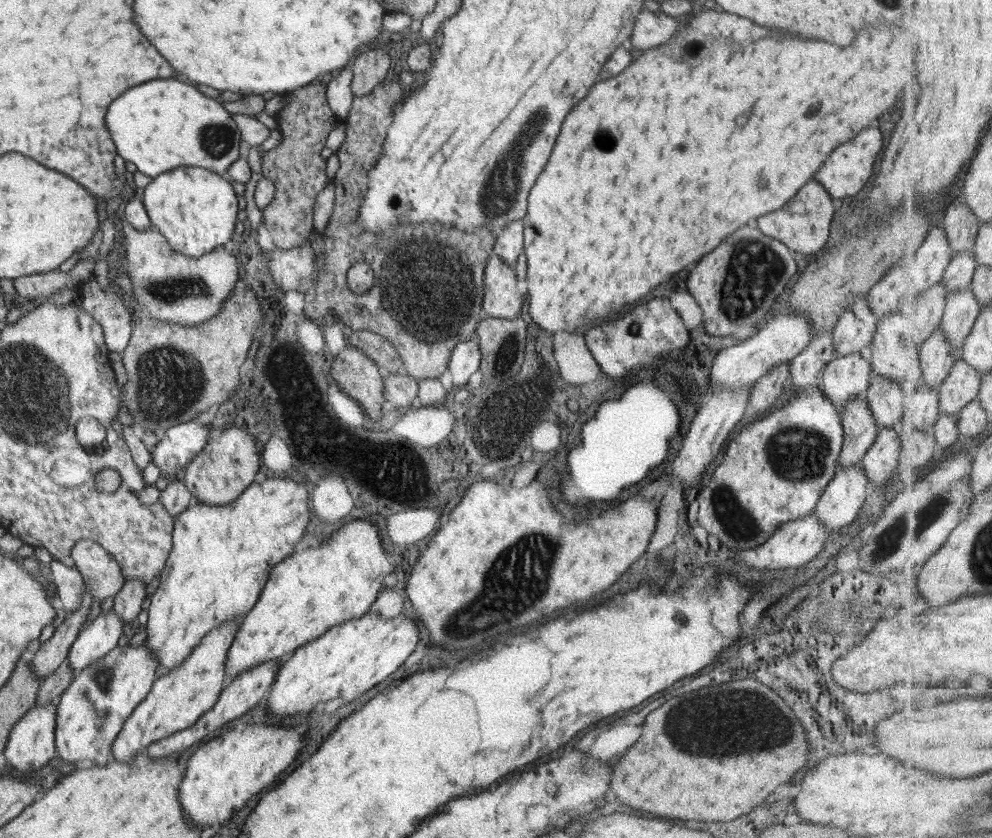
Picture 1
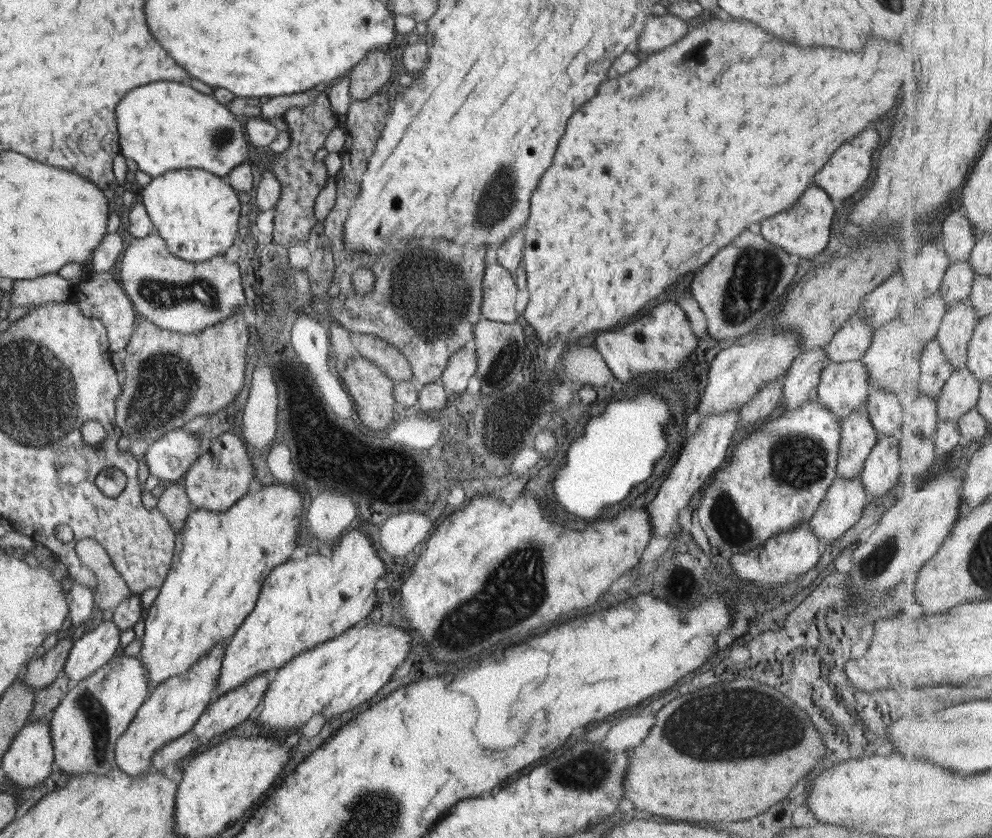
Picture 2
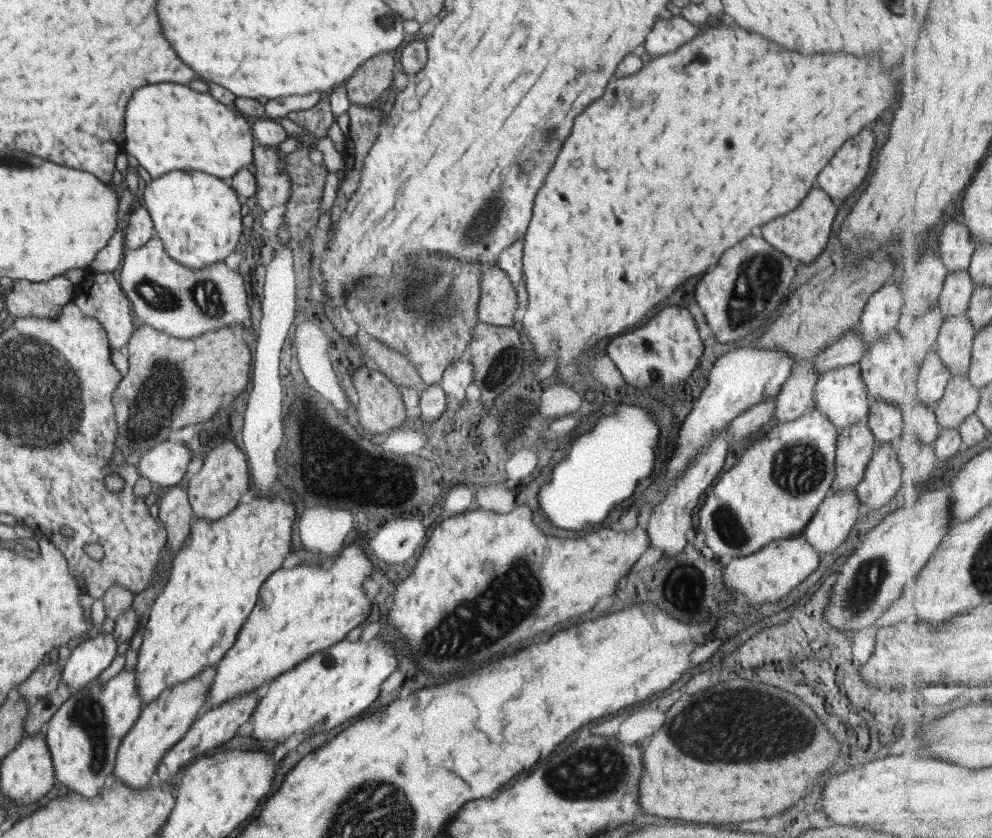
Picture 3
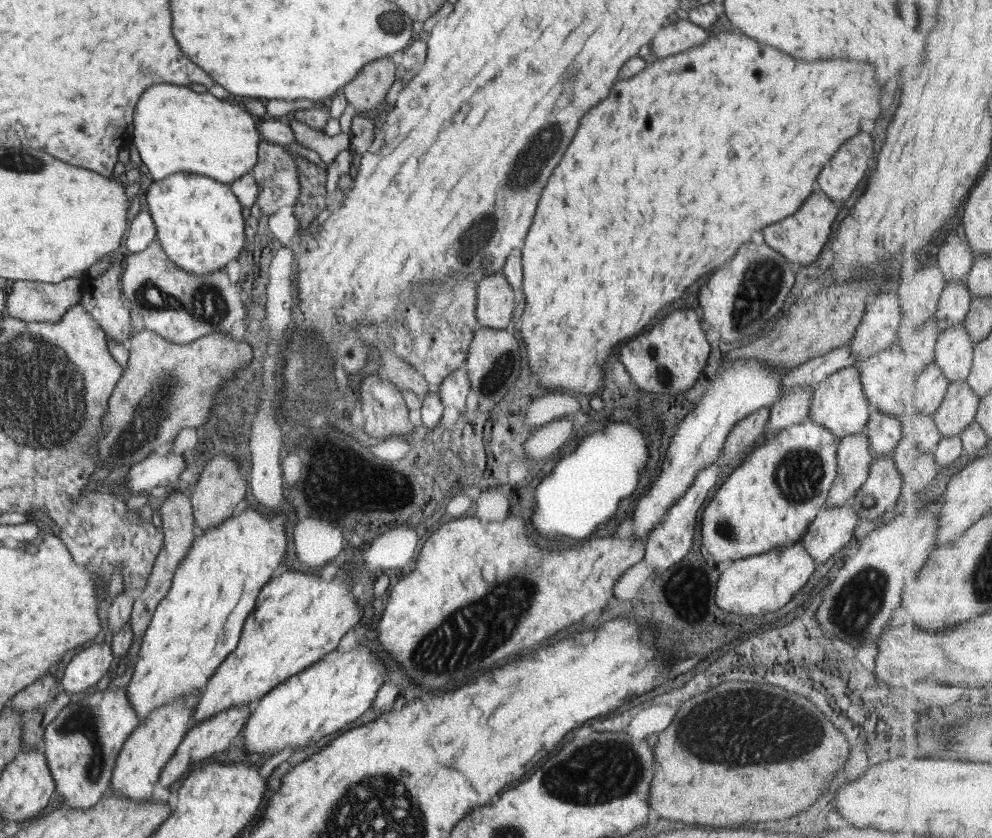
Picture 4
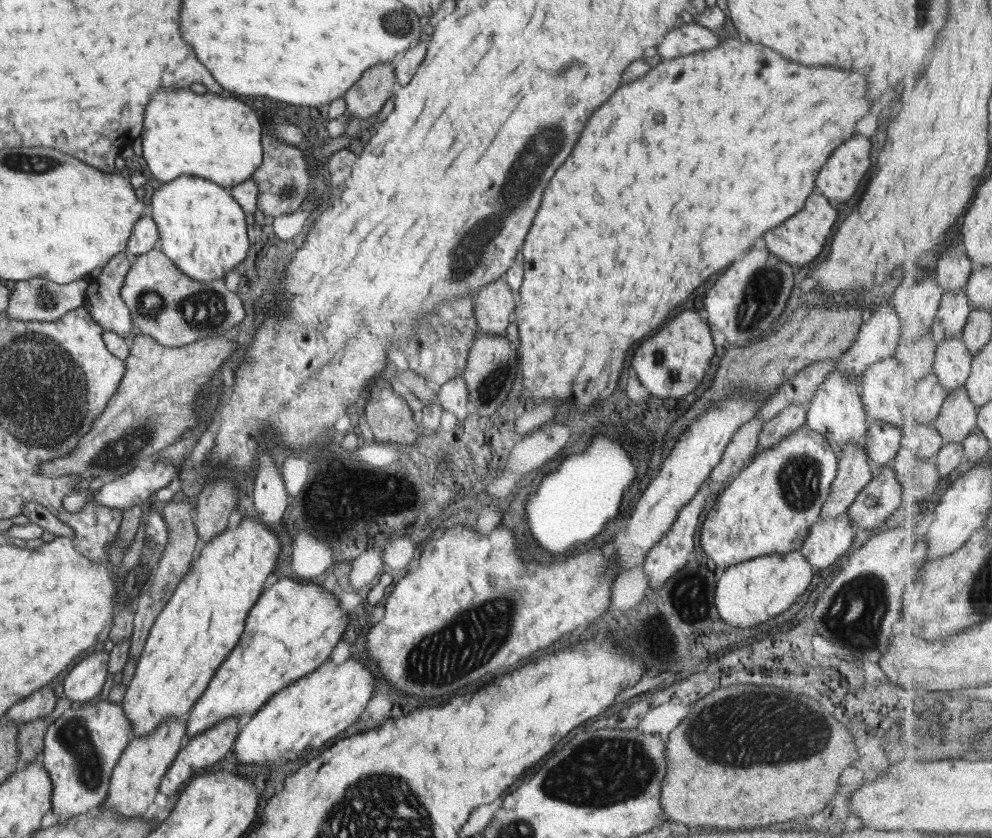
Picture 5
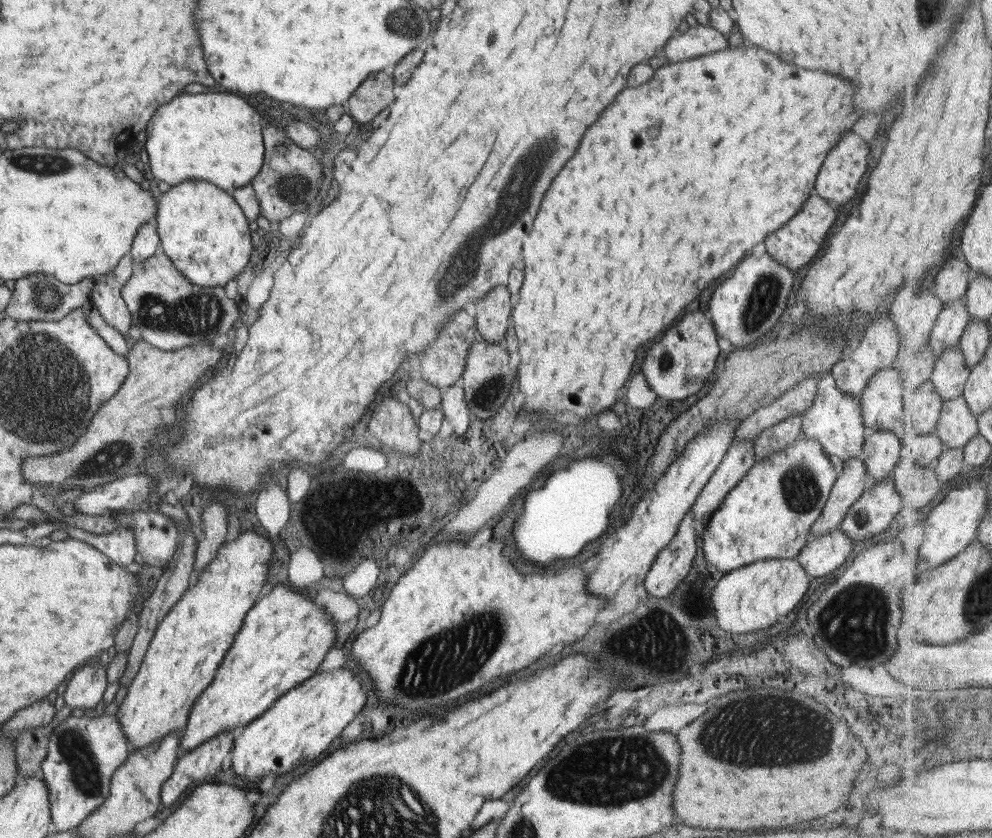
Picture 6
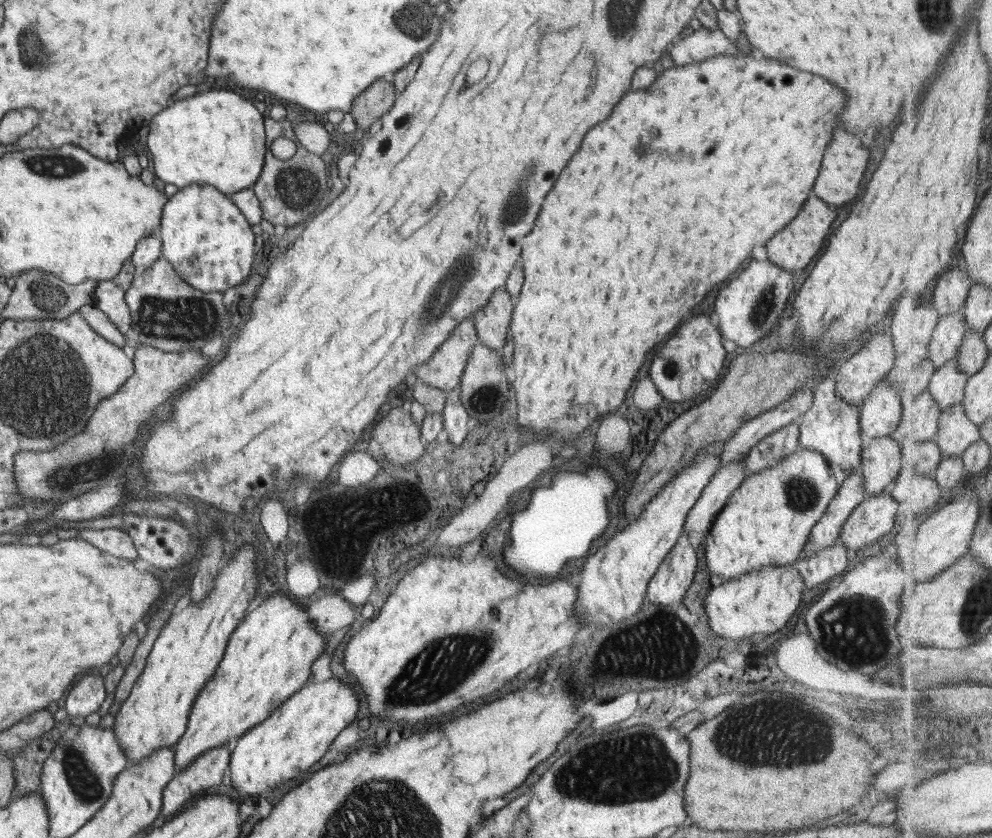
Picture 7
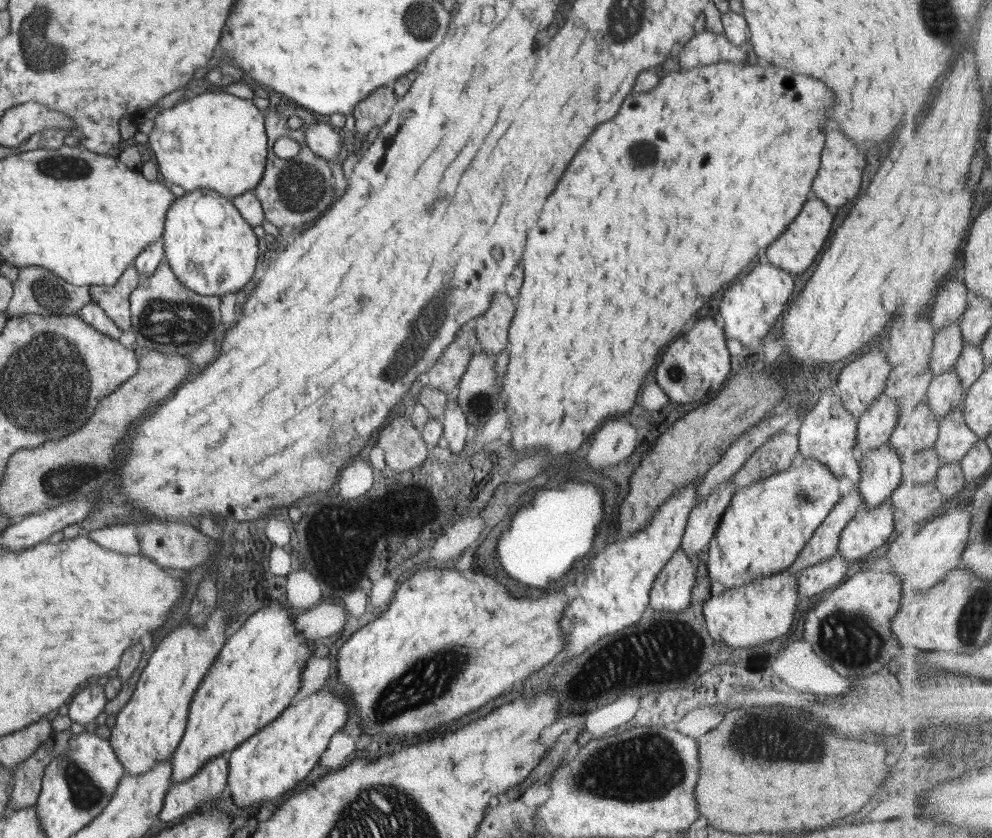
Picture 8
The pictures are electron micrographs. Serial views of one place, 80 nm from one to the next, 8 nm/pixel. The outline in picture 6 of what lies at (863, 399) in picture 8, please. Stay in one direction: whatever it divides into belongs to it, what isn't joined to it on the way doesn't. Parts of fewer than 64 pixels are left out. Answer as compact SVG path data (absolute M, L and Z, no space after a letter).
M886 310L874 317L864 331L860 343L852 347L852 351L846 360L839 360L830 371L838 384L838 389L860 397L868 382L879 370L891 366L899 353L899 334L895 322L887 314Z

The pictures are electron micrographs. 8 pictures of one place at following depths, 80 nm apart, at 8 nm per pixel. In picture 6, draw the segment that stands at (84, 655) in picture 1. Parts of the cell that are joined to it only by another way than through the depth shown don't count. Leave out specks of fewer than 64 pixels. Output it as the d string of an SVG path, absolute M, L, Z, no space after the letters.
M98 664L84 666L71 675L69 685L64 693L67 707L74 712L85 712L94 709L108 688L106 669Z

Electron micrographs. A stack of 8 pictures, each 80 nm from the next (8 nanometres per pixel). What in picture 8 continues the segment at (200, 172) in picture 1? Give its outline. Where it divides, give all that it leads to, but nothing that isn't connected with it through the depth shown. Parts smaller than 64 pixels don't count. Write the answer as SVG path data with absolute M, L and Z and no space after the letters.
M199 188L177 198L168 209L164 233L161 240L164 248L164 260L170 265L177 279L190 290L202 296L224 296L226 292L236 293L242 290L254 274L258 262L258 238L240 211L233 205L232 199L223 197L209 188Z

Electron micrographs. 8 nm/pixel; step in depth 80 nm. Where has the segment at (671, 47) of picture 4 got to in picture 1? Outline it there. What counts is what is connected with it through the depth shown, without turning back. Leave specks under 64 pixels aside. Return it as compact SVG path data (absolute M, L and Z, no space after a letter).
M644 8L638 13L630 40L634 48L642 51L668 42L677 33L680 19L666 13Z

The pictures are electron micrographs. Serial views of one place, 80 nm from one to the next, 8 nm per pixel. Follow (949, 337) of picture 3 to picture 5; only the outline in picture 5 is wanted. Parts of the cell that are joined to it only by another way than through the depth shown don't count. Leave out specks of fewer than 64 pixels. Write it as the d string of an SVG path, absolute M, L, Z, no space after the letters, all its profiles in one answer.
M953 336L939 345L936 372L950 393L967 387L973 375L975 355L963 336Z

